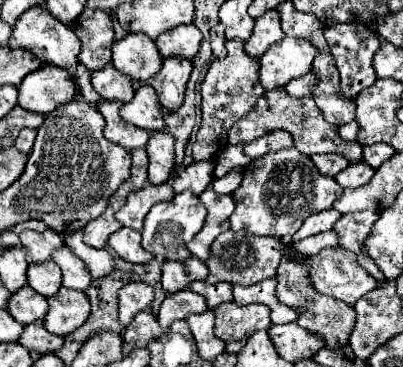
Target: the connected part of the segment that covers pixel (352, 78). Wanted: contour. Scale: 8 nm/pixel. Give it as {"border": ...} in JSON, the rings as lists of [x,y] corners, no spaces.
{"border":[[[358,22],[328,26],[324,32],[324,38],[330,46],[330,54],[336,60],[336,68],[340,72],[340,90],[344,92],[344,96],[354,98],[364,88],[372,86],[372,82],[376,80],[376,72],[372,68],[372,56],[380,46],[378,38],[374,34],[370,34],[370,30],[364,24],[358,24]]]}

